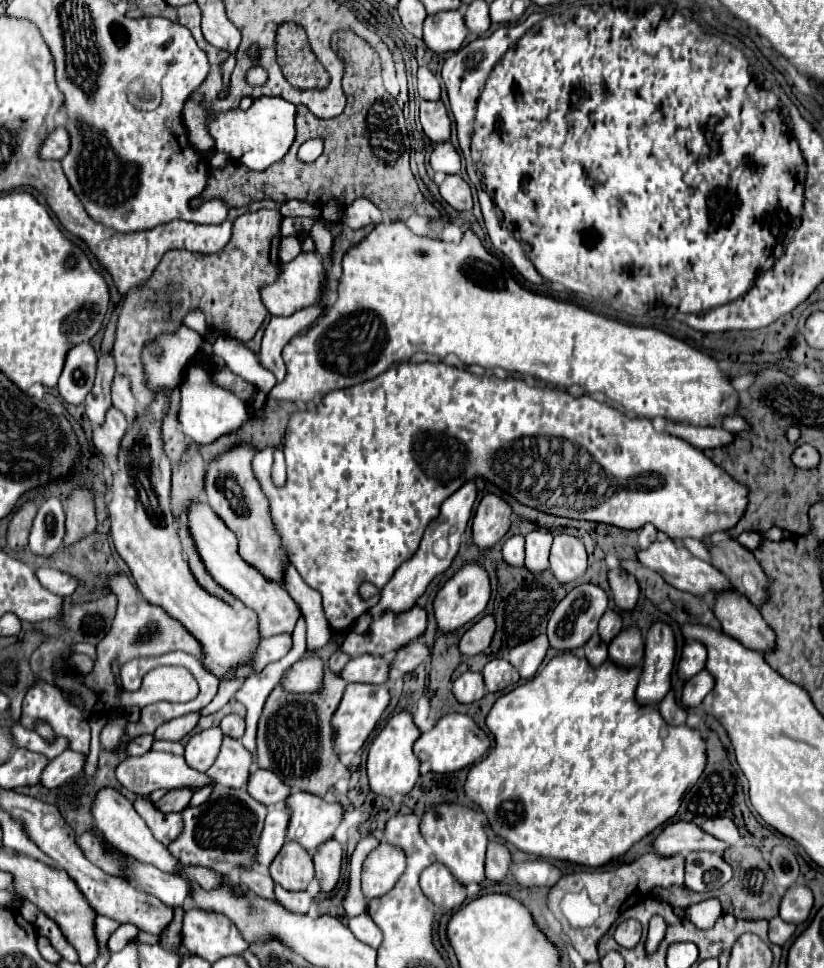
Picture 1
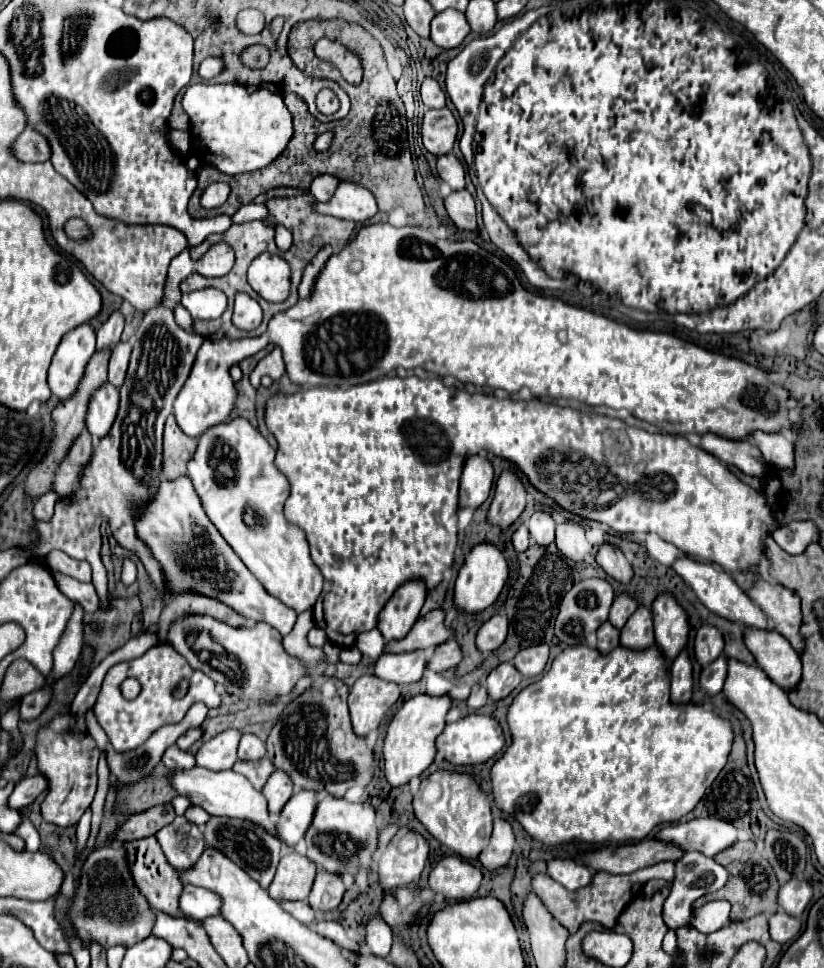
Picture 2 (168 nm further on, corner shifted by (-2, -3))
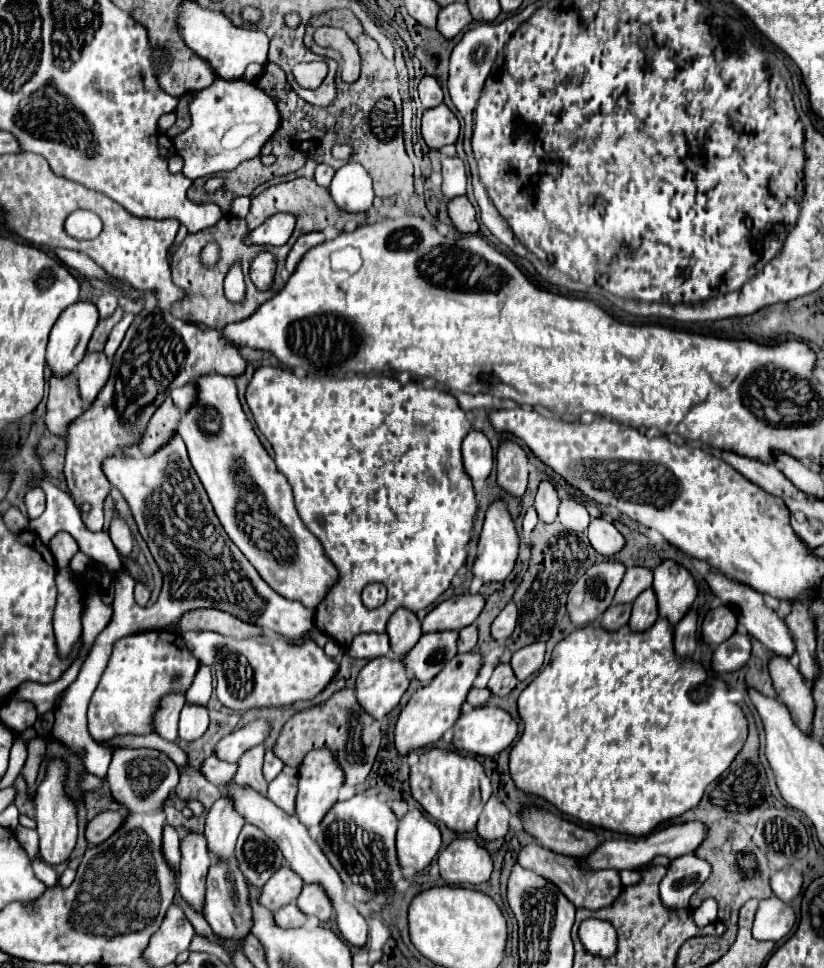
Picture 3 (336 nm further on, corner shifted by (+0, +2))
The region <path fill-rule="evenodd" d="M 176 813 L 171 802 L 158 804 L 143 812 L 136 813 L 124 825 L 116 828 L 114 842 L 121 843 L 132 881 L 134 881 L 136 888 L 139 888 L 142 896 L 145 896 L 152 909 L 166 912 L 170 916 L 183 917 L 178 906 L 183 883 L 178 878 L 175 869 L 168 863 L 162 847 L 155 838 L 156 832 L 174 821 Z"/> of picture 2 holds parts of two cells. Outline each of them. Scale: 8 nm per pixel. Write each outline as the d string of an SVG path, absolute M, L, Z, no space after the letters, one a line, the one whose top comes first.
M171 802L158 804L143 812L136 813L127 822L115 830L114 842L121 843L155 836L161 828L172 823L177 812Z
M149 836L138 840L123 842L121 841L123 851L125 851L125 859L127 868L134 881L136 888L145 896L152 909L166 912L167 915L183 917L178 906L178 898L182 893L183 883L177 876L177 872L168 859L164 856L162 847L156 841L155 836Z

